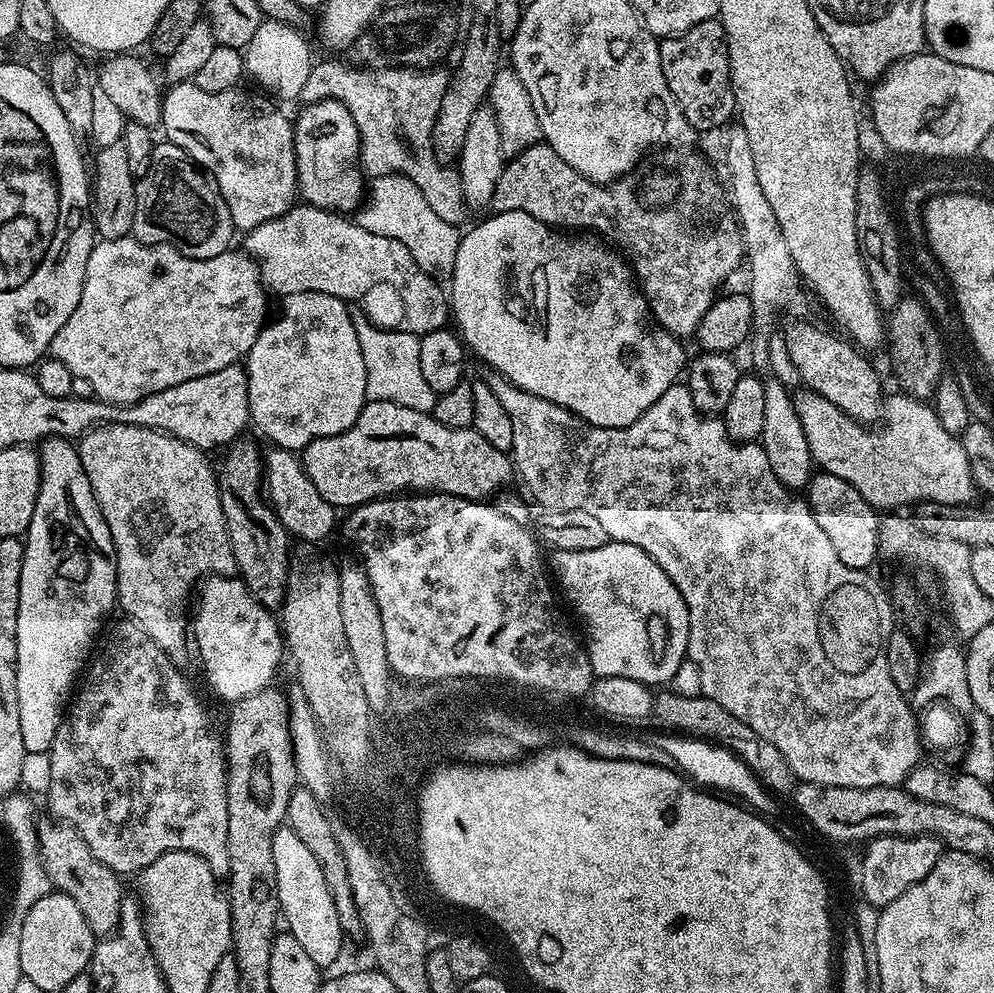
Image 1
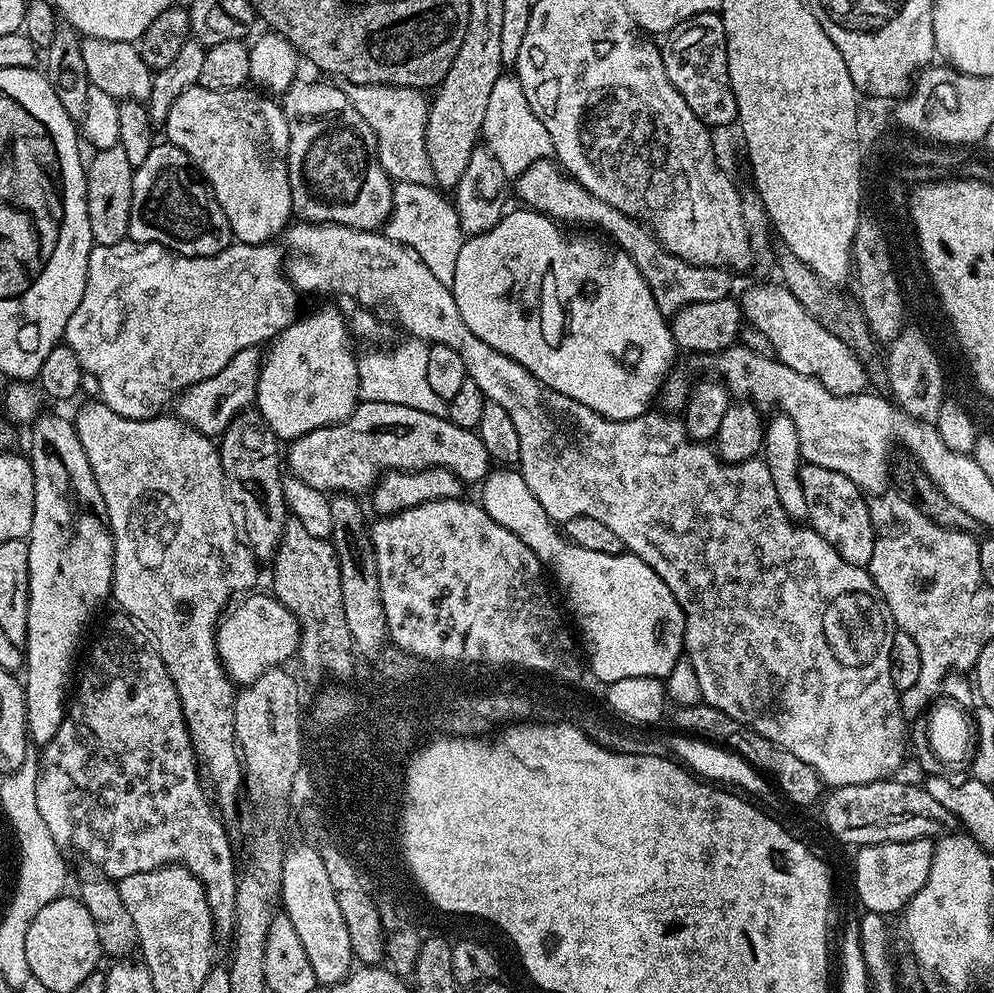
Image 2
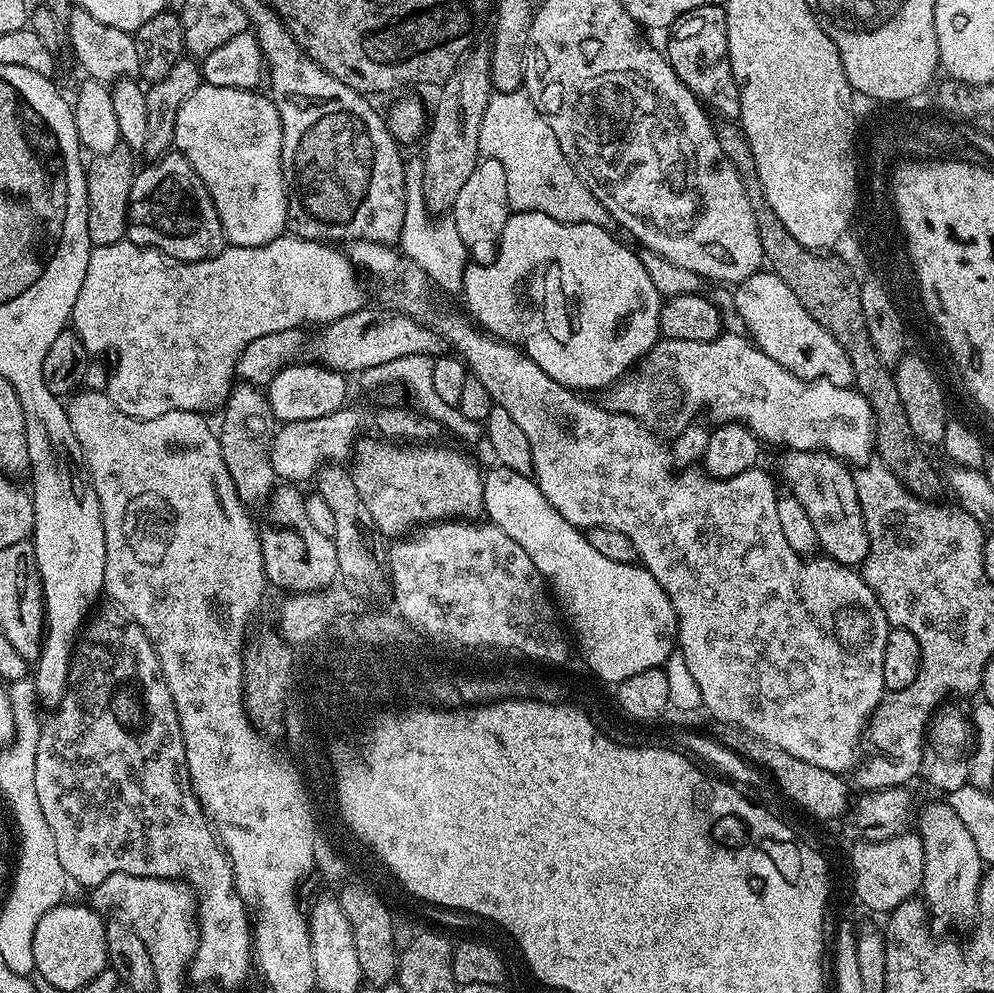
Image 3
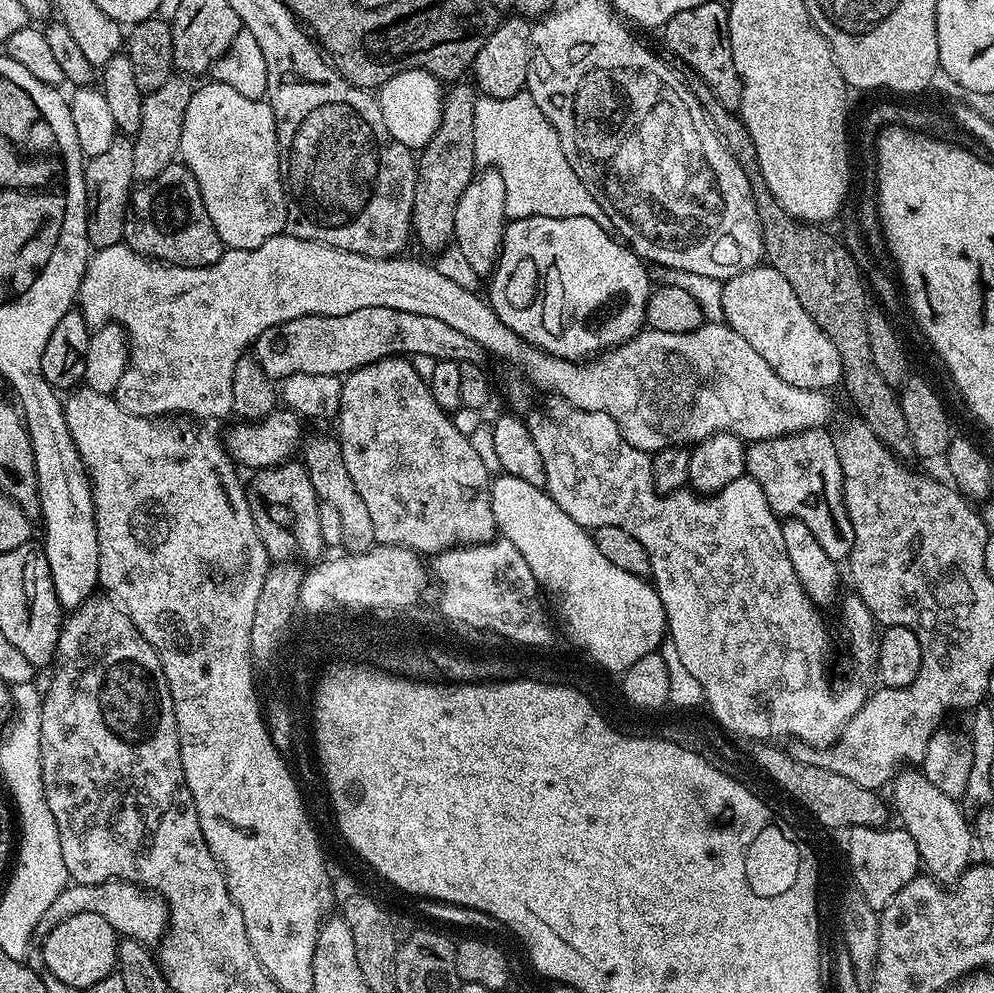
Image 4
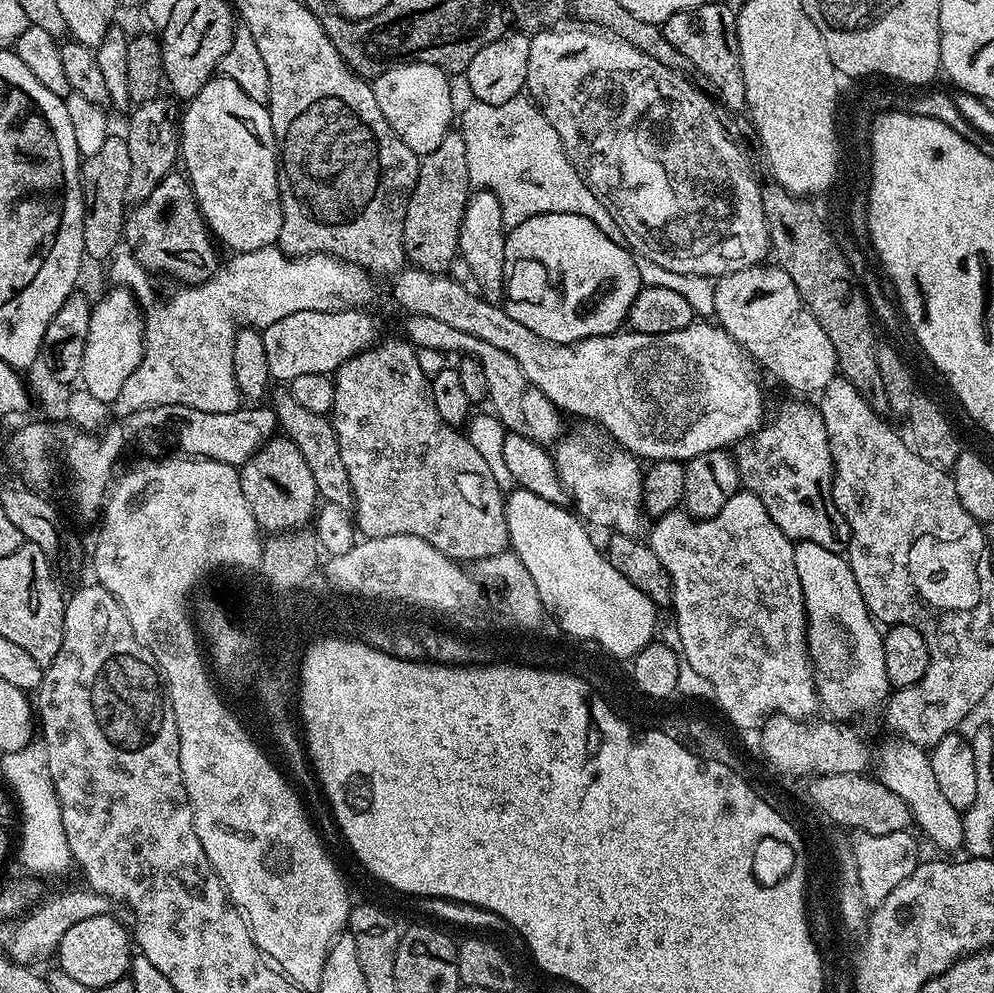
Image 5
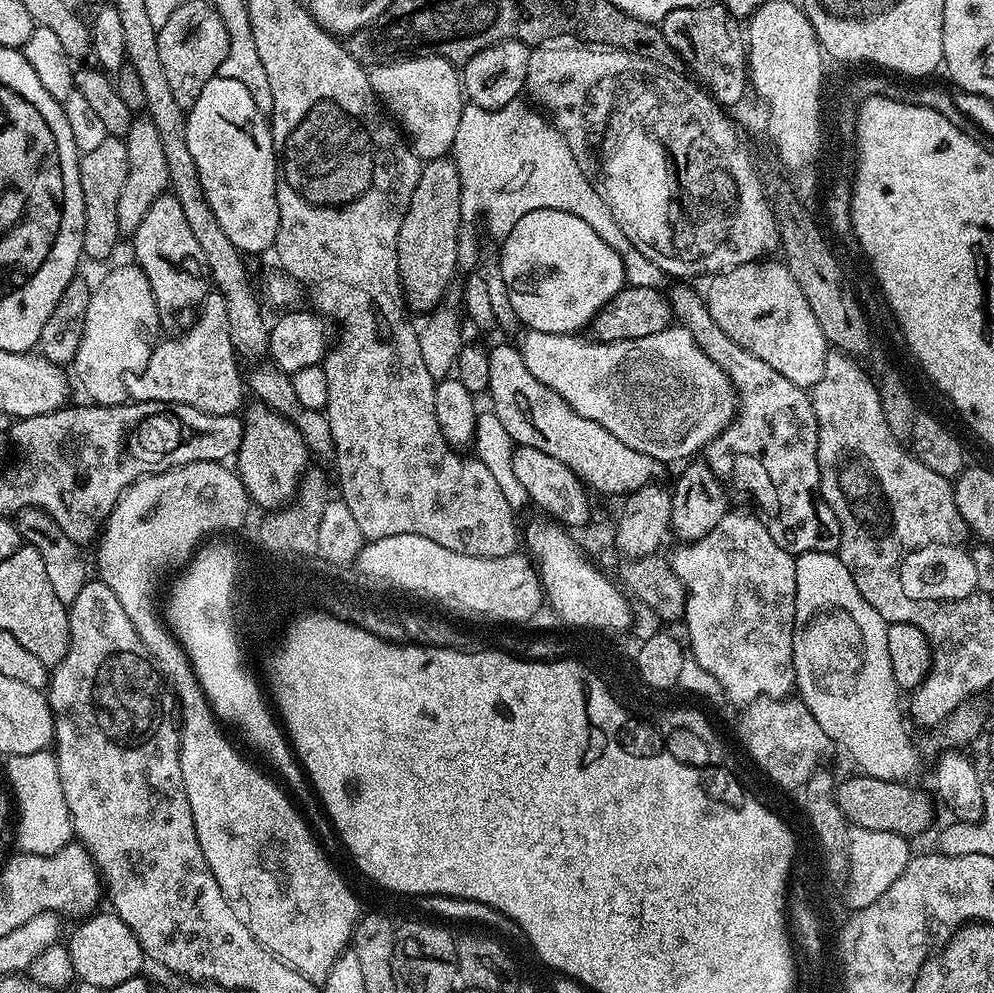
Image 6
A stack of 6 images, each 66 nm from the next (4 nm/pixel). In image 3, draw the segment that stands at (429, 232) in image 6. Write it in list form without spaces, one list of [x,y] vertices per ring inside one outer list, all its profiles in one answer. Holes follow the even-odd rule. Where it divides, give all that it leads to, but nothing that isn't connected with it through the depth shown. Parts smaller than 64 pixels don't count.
[[[473,47],[468,55],[461,60],[460,65],[446,78],[444,84],[439,85],[436,96],[436,109],[431,109],[430,123],[426,128],[426,141],[428,145],[424,148],[424,201],[428,211],[433,214],[447,213],[454,206],[454,198],[462,191],[462,186],[470,178],[474,166],[482,159],[480,147],[478,146],[478,130],[482,130],[482,114],[488,105],[488,99],[494,91],[492,79],[490,78],[491,51],[487,47]]]

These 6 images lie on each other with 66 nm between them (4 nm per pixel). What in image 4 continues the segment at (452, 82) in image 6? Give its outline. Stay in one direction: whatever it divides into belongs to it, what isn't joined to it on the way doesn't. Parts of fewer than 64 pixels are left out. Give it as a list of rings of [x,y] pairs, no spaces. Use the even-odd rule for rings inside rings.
[[[415,68],[405,72],[396,72],[394,78],[381,84],[378,89],[382,122],[386,122],[386,130],[390,130],[390,134],[398,142],[402,142],[402,146],[413,150],[424,149],[438,130],[445,95],[441,81],[426,70]]]

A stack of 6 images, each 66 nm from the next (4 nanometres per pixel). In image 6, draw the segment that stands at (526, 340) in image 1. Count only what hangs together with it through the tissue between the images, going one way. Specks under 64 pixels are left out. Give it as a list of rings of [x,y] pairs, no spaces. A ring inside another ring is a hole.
[[[530,210],[530,214],[518,218],[518,226],[503,237],[501,244],[504,245],[498,251],[500,273],[510,294],[510,306],[514,306],[514,314],[525,329],[542,330],[546,334],[579,333],[626,287],[620,255],[610,250],[588,223],[574,214],[566,214],[566,210]]]

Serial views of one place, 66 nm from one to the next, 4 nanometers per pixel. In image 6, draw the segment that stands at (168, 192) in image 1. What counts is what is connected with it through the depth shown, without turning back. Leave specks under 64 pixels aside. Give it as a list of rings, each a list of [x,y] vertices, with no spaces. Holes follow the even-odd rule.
[[[165,194],[156,199],[136,233],[130,237],[130,244],[136,255],[135,263],[150,282],[161,317],[168,318],[183,308],[195,309],[208,299],[212,271],[206,262],[206,254],[202,254],[202,246],[198,246],[198,238],[194,238],[186,222],[182,202],[178,202],[176,196]]]

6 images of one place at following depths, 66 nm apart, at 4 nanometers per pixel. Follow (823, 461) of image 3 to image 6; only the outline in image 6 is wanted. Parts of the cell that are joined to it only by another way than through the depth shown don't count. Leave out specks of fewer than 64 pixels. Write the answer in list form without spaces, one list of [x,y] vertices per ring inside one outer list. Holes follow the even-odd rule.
[[[680,282],[673,292],[667,293],[668,301],[672,303],[673,317],[685,328],[690,330],[690,334],[694,338],[694,342],[698,342],[698,346],[704,351],[713,362],[718,365],[725,374],[730,378],[733,388],[736,389],[738,397],[738,411],[735,418],[725,426],[724,429],[708,443],[706,449],[706,463],[712,468],[712,473],[720,477],[725,485],[737,488],[740,492],[745,492],[750,499],[756,503],[755,511],[759,513],[770,532],[770,538],[774,538],[774,542],[778,542],[778,546],[782,546],[786,551],[799,554],[801,552],[836,552],[840,547],[840,527],[838,526],[838,518],[834,514],[834,510],[822,498],[820,493],[820,475],[818,474],[818,422],[814,414],[814,406],[812,405],[811,395],[805,389],[794,386],[794,382],[790,382],[790,378],[782,378],[782,374],[778,374],[778,370],[773,370],[771,366],[766,366],[766,362],[762,362],[762,358],[754,358],[754,354],[750,354],[746,350],[742,350],[742,346],[738,346],[732,339],[720,329],[714,322],[714,318],[710,318],[710,310],[708,309],[705,297],[698,296],[692,289],[687,288],[687,283]]]

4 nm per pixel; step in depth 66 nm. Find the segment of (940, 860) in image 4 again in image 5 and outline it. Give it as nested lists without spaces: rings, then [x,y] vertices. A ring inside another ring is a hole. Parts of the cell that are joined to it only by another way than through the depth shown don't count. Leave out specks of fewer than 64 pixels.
[[[892,738],[889,744],[884,744],[880,748],[880,779],[886,786],[886,790],[894,790],[912,815],[912,824],[920,827],[924,831],[924,836],[936,848],[941,848],[941,853],[952,854],[955,848],[959,849],[964,842],[964,831],[962,813],[942,794],[942,789],[938,787],[938,781],[934,778],[934,770],[930,770],[928,765],[929,753],[925,749],[918,748],[913,744]]]

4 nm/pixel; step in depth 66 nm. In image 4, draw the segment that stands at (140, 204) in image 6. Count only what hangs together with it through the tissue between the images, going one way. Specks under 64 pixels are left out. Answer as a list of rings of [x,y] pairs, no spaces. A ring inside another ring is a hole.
[[[173,74],[158,90],[145,95],[142,102],[142,126],[138,126],[132,140],[134,181],[153,180],[158,174],[162,174],[162,170],[166,170],[166,166],[177,163],[182,142],[182,126],[186,118],[186,106],[190,106],[193,91],[193,81],[187,75]]]

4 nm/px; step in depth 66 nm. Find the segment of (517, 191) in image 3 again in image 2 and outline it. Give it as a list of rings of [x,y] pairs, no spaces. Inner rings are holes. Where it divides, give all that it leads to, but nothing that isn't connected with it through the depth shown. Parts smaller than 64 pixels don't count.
[[[502,74],[494,82],[494,90],[490,90],[490,102],[486,106],[482,140],[494,158],[498,158],[505,176],[509,178],[521,176],[534,162],[553,155],[550,134],[546,126],[542,126],[538,114],[534,114],[530,102],[526,102],[526,90],[522,90],[522,82],[515,75]]]

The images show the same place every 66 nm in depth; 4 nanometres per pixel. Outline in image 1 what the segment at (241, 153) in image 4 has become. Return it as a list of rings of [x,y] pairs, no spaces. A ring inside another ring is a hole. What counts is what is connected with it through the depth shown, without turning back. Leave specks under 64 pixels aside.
[[[191,82],[171,85],[163,93],[164,105],[160,124],[168,135],[165,136],[167,143],[178,146],[216,181],[218,190],[230,210],[233,229],[251,230],[262,226],[262,222],[277,220],[283,212],[293,207],[297,199],[296,155],[292,137],[294,124],[271,104],[271,99],[240,91],[231,88],[225,92],[210,94],[206,90],[198,90],[198,86]]]

